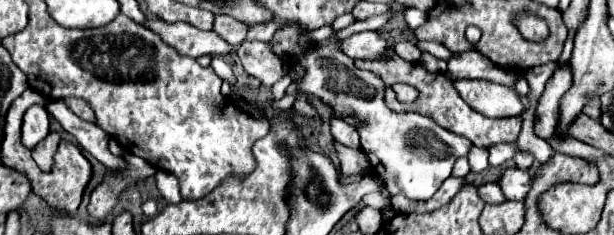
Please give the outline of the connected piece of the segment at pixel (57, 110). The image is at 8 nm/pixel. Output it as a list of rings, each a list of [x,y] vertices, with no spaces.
[[[46,101],[46,109],[50,115],[54,115],[60,125],[72,135],[76,137],[76,141],[92,155],[96,157],[100,163],[104,163],[106,167],[110,167],[112,171],[124,171],[127,167],[126,159],[112,155],[108,145],[104,143],[104,139],[110,139],[98,125],[94,123],[86,123],[82,119],[78,119],[62,101]]]

